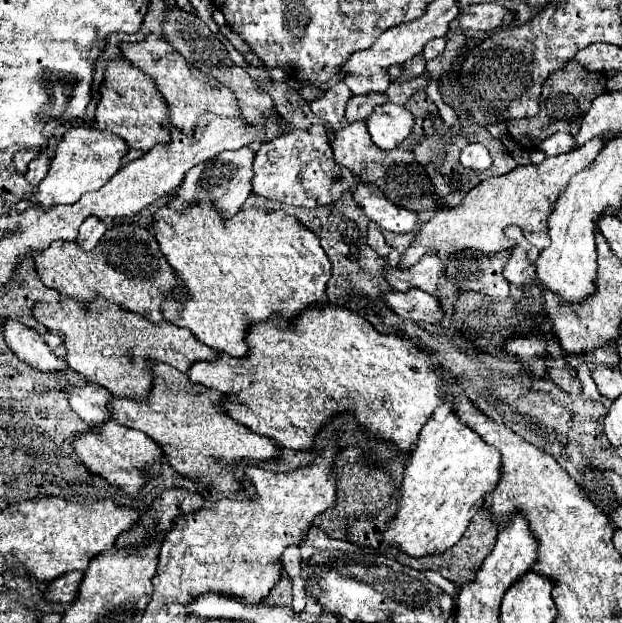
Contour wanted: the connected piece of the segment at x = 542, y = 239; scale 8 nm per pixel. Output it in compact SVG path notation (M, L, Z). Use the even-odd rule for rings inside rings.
M591 139L583 147L571 149L559 157L551 157L539 165L517 165L513 171L489 177L473 187L457 207L449 207L439 211L411 241L411 247L401 255L401 267L407 269L415 265L425 253L449 255L461 249L477 249L483 253L497 253L511 249L513 243L505 239L503 229L511 223L519 225L525 231L525 237L537 249L545 249L549 245L547 237L547 217L553 211L553 205L559 193L569 185L571 177L583 167L591 165L591 161L603 149L601 139Z

